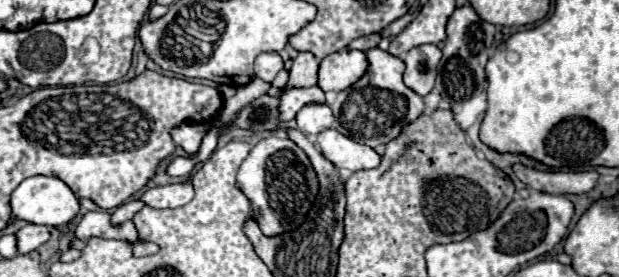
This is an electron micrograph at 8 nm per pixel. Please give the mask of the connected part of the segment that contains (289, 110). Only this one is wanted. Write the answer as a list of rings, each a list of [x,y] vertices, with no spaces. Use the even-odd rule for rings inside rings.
[[[310,86],[310,88],[292,88],[292,90],[278,90],[278,88],[270,88],[268,92],[270,96],[280,96],[282,104],[280,104],[280,120],[292,120],[296,116],[296,112],[310,102],[326,102],[324,100],[324,92],[320,90],[320,86]]]

